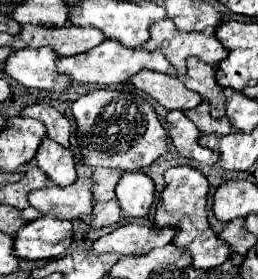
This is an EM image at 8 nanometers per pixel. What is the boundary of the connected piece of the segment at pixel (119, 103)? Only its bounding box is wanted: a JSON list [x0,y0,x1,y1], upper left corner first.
[70,84,166,172]

